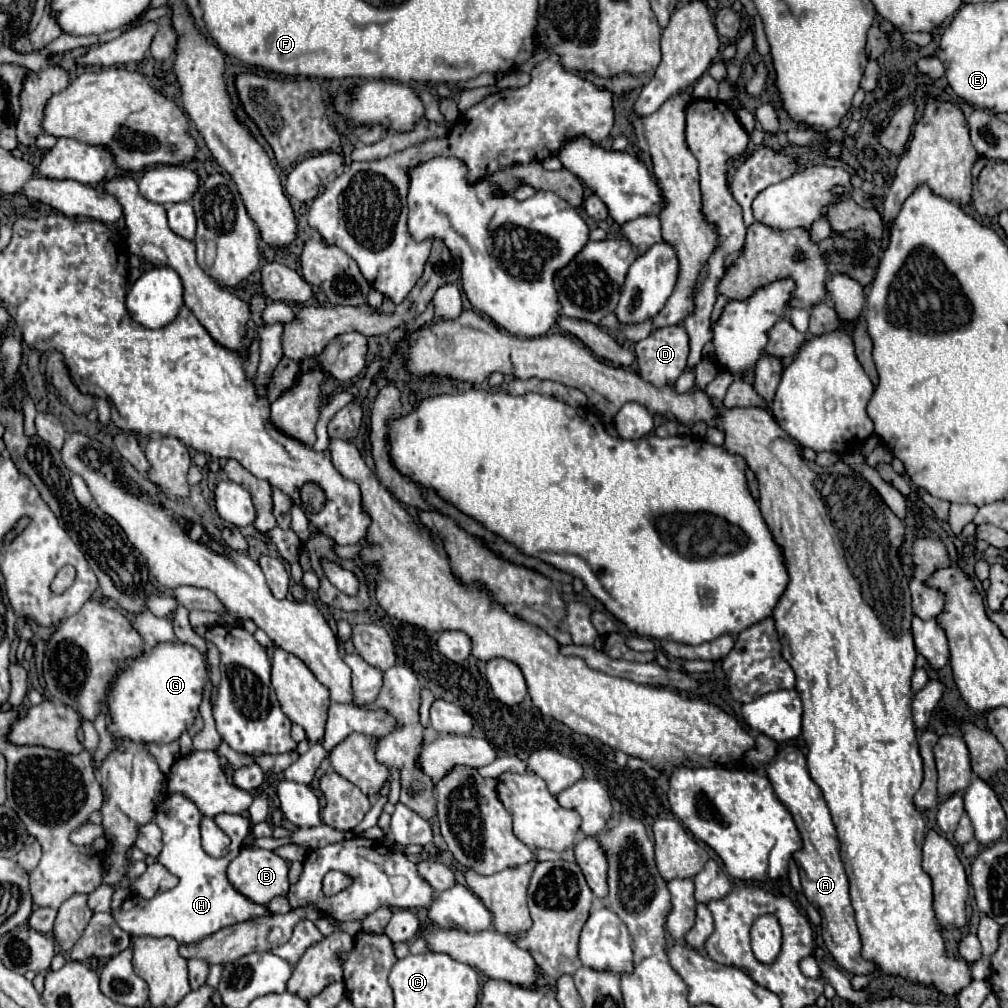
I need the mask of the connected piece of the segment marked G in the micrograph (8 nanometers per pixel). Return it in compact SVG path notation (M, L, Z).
M161 643L139 655L111 685L107 697L111 735L117 739L129 737L137 743L169 743L179 739L199 711L205 681L205 661L201 653L187 643Z

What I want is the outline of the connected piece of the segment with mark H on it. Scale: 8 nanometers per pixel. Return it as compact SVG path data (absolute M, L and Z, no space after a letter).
M173 793L163 805L157 809L155 821L163 833L163 851L157 857L173 875L179 877L179 885L165 893L155 895L153 899L143 899L141 895L131 895L125 903L113 911L117 925L129 935L151 935L151 937L175 937L179 943L199 943L207 935L215 931L243 923L249 919L257 919L263 915L271 915L267 905L253 903L243 893L239 893L231 881L227 879L227 865L239 855L245 839L251 833L251 819L241 815L217 815L215 823L227 831L231 837L231 849L225 857L215 859L207 855L201 847L201 811L197 805L185 795Z

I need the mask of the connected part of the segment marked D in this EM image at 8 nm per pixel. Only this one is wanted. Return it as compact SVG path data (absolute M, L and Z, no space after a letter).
M681 325L661 327L647 339L635 343L639 373L655 387L675 385L677 377L687 367L689 337Z

